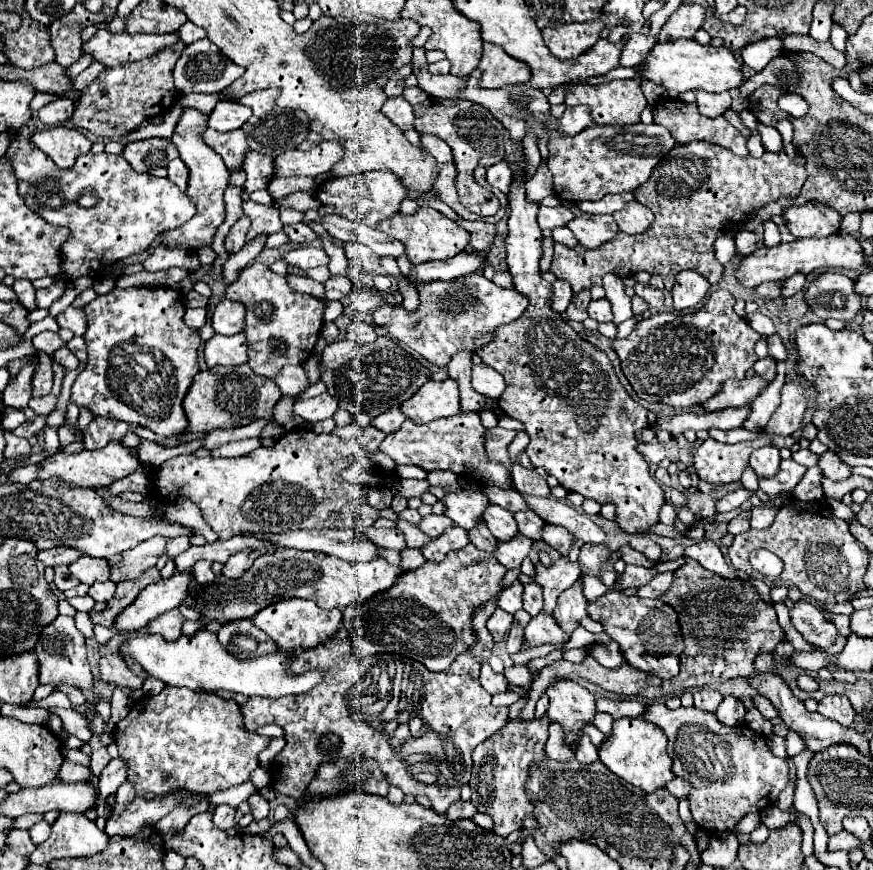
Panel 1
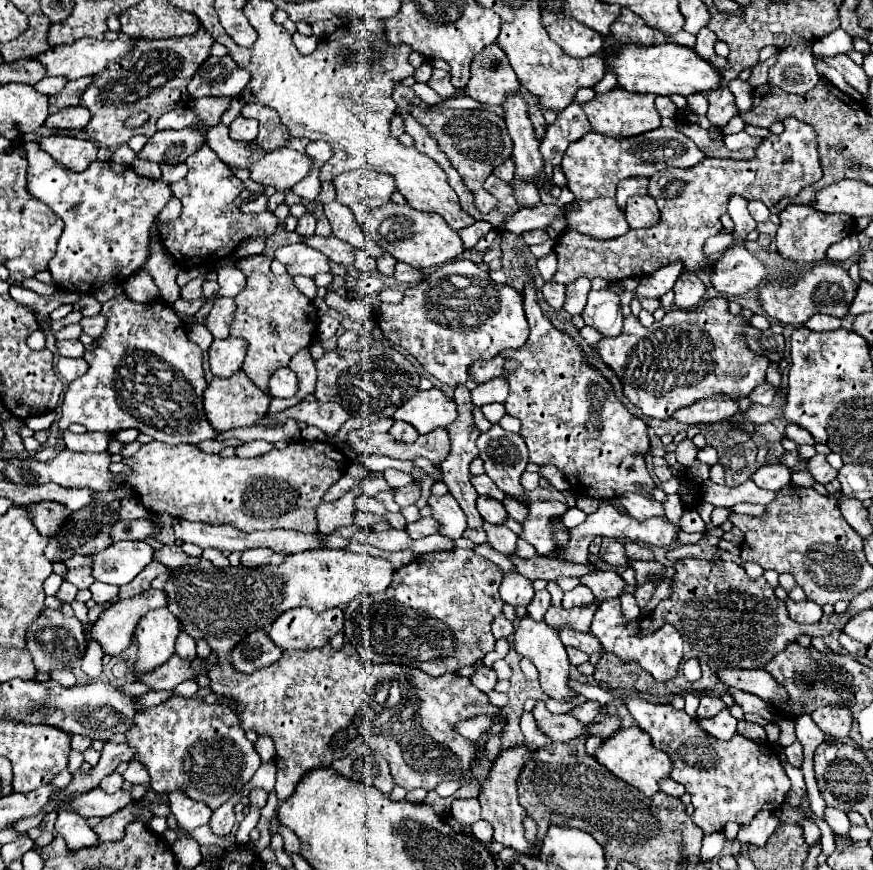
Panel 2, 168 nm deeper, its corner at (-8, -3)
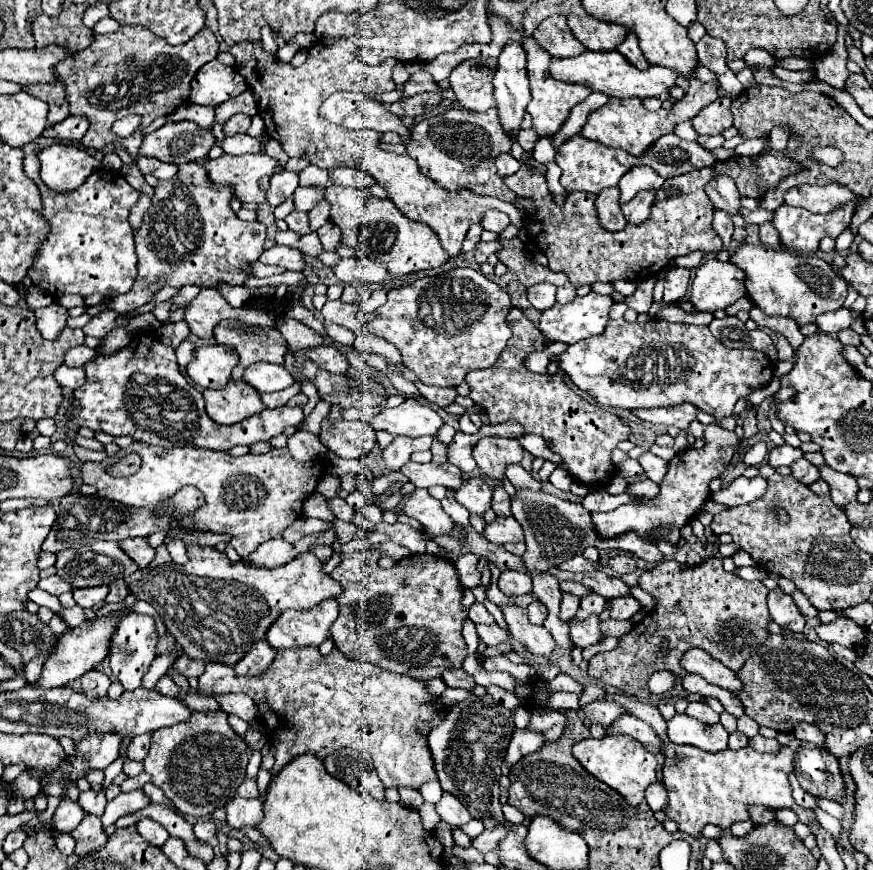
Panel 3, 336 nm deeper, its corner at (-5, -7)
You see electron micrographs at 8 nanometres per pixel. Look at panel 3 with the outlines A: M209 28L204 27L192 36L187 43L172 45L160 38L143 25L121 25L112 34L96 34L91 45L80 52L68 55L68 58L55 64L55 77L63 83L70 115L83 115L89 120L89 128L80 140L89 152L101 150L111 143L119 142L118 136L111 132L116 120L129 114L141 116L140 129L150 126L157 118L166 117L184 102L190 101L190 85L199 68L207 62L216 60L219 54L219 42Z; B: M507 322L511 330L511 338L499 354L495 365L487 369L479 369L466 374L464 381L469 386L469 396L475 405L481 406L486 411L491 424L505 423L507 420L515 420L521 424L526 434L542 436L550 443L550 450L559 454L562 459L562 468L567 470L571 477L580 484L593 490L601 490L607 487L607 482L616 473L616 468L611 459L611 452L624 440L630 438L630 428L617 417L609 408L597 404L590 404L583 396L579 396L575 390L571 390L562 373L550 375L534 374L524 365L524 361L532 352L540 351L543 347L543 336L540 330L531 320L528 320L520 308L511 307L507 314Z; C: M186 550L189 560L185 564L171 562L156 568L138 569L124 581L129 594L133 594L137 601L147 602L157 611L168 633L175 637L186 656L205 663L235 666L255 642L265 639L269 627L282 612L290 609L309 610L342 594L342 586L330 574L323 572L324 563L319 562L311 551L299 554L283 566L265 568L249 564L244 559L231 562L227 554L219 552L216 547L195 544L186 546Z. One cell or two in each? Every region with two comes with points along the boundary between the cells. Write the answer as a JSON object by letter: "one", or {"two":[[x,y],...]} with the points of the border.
{"A":"one","B":"one","C":"one"}

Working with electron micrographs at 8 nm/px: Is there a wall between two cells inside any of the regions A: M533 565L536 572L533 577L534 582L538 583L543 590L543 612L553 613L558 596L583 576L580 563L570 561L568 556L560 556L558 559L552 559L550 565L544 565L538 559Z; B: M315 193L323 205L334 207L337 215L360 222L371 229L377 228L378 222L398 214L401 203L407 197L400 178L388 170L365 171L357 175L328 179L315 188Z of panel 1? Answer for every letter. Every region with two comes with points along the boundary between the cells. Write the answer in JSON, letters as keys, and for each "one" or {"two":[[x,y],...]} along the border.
{"A":"one","B":"one"}

